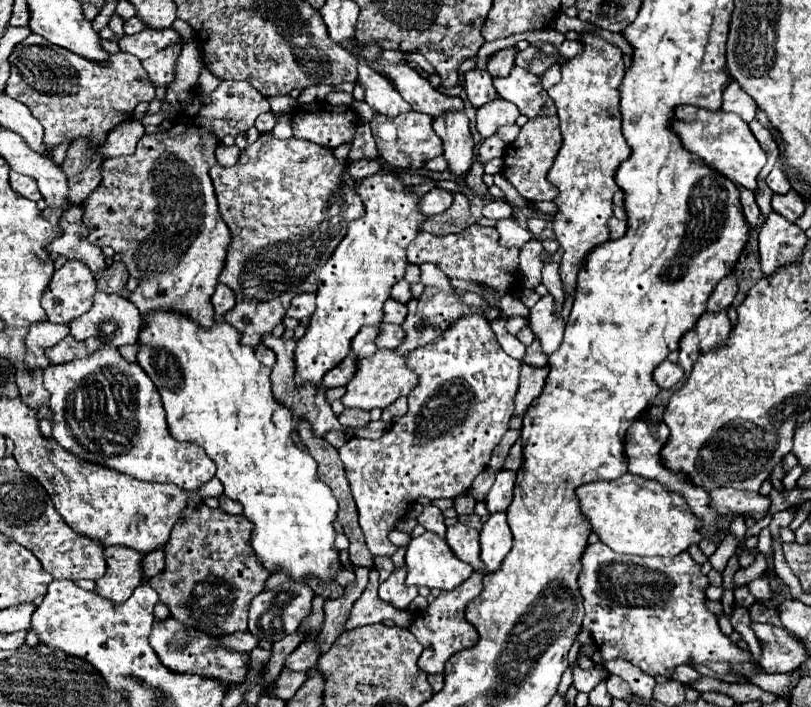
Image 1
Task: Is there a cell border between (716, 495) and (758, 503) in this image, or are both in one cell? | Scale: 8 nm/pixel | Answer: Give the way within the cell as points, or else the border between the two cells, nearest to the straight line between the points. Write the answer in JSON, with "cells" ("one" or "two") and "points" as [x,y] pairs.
{"cells":"one","points":[[740,508]]}

